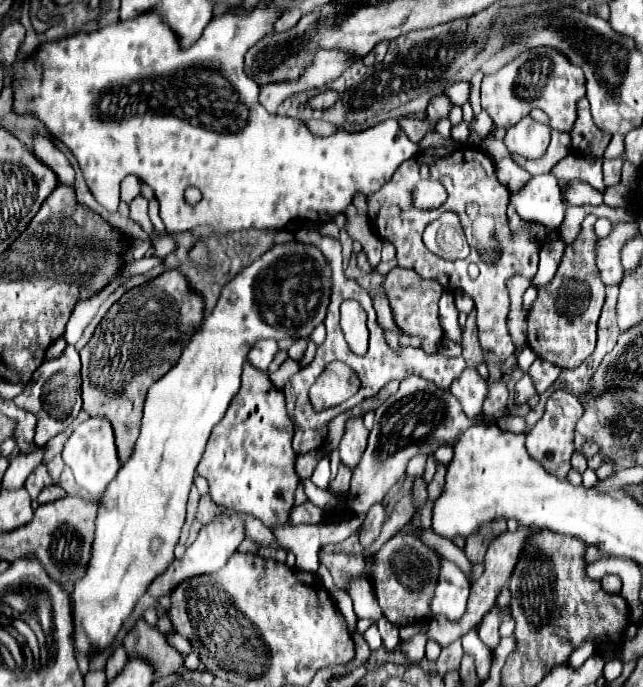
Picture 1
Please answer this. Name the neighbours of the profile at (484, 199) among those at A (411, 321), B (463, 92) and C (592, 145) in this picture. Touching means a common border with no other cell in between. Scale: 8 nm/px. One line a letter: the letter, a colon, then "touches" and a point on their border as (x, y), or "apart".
A: touches (423, 277)
B: apart
C: apart

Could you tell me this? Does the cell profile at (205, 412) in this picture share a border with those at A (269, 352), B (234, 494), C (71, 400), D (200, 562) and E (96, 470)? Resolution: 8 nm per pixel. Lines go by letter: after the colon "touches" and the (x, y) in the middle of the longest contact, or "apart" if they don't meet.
A: touches (257, 341)
B: touches (223, 416)
C: apart
D: touches (160, 574)
E: touches (110, 480)

